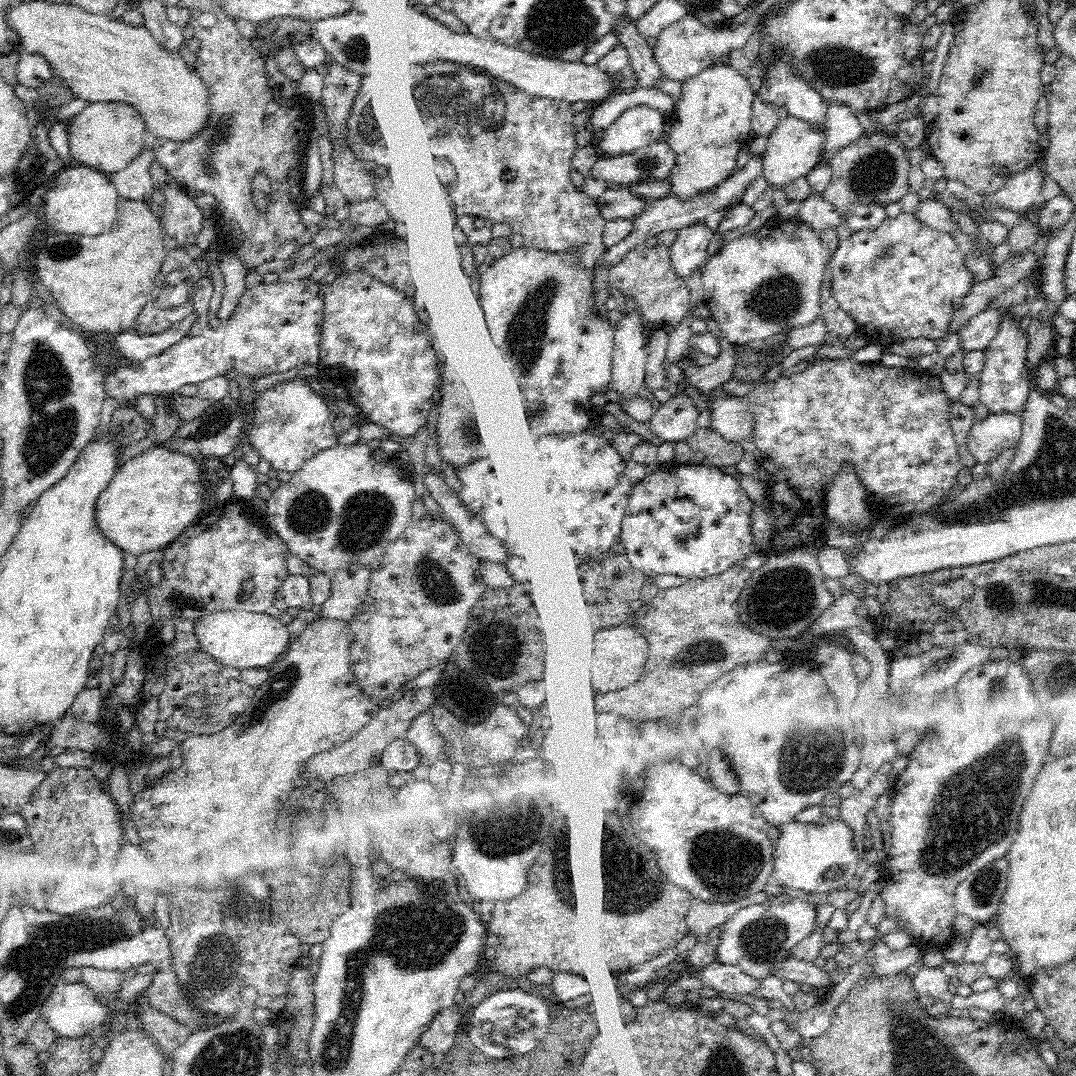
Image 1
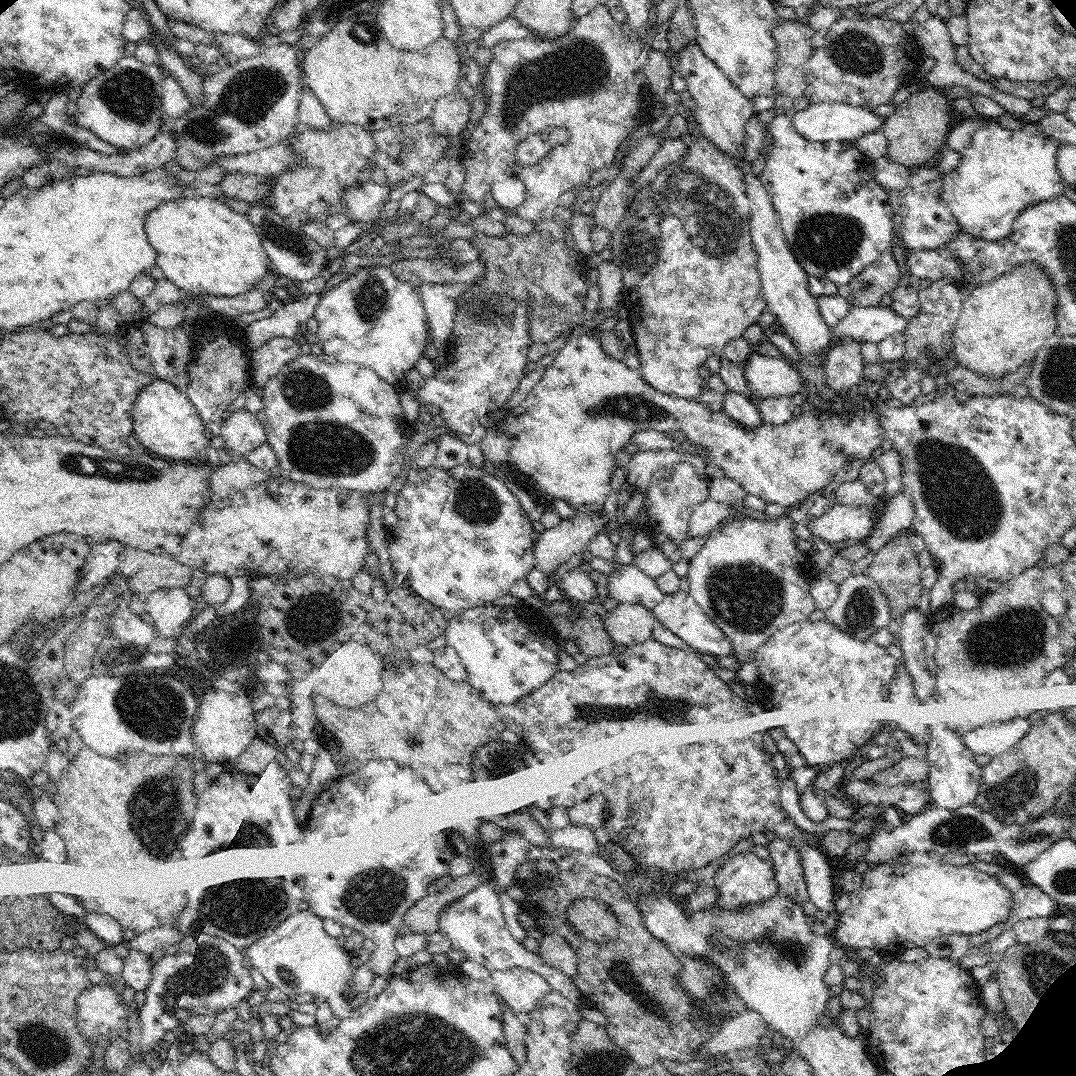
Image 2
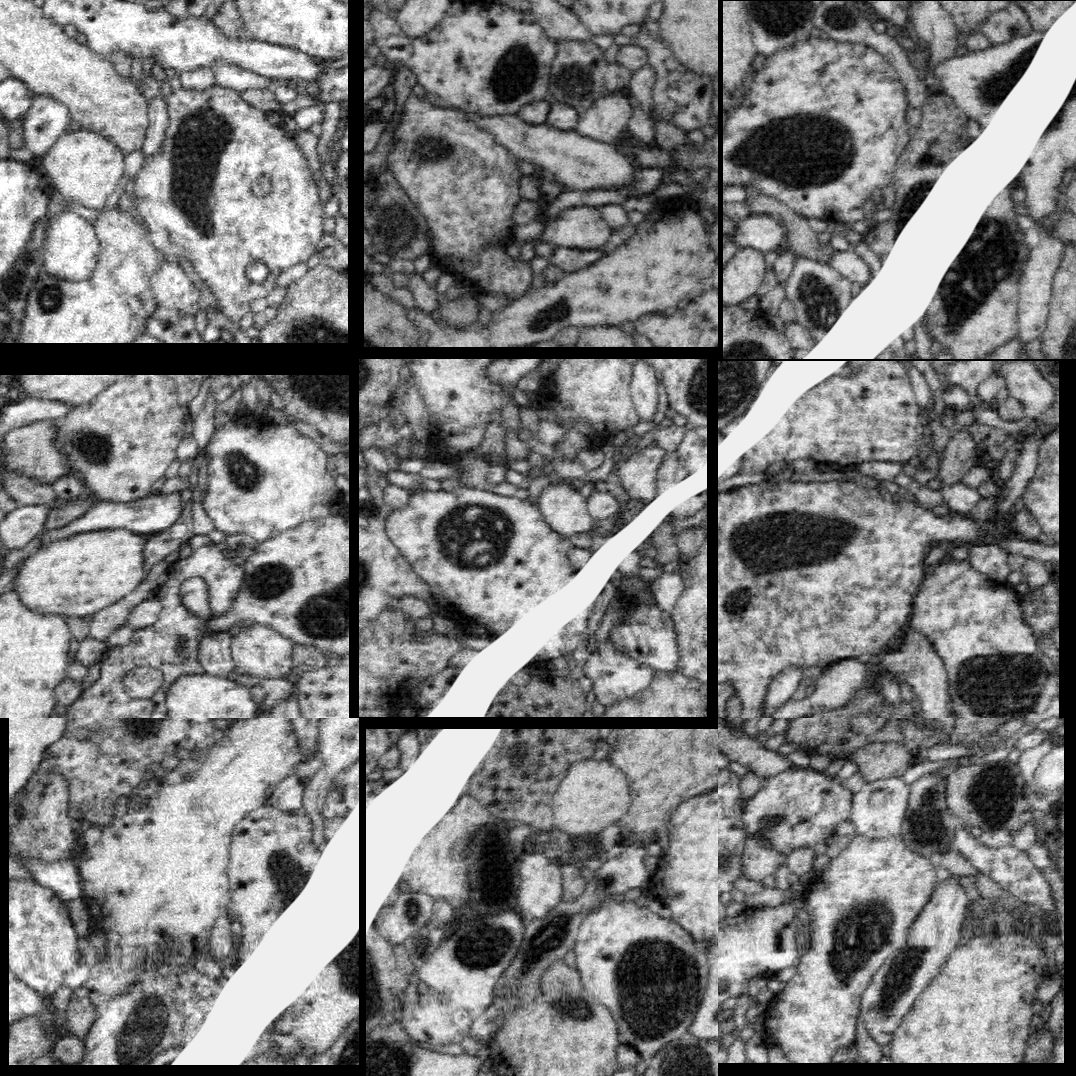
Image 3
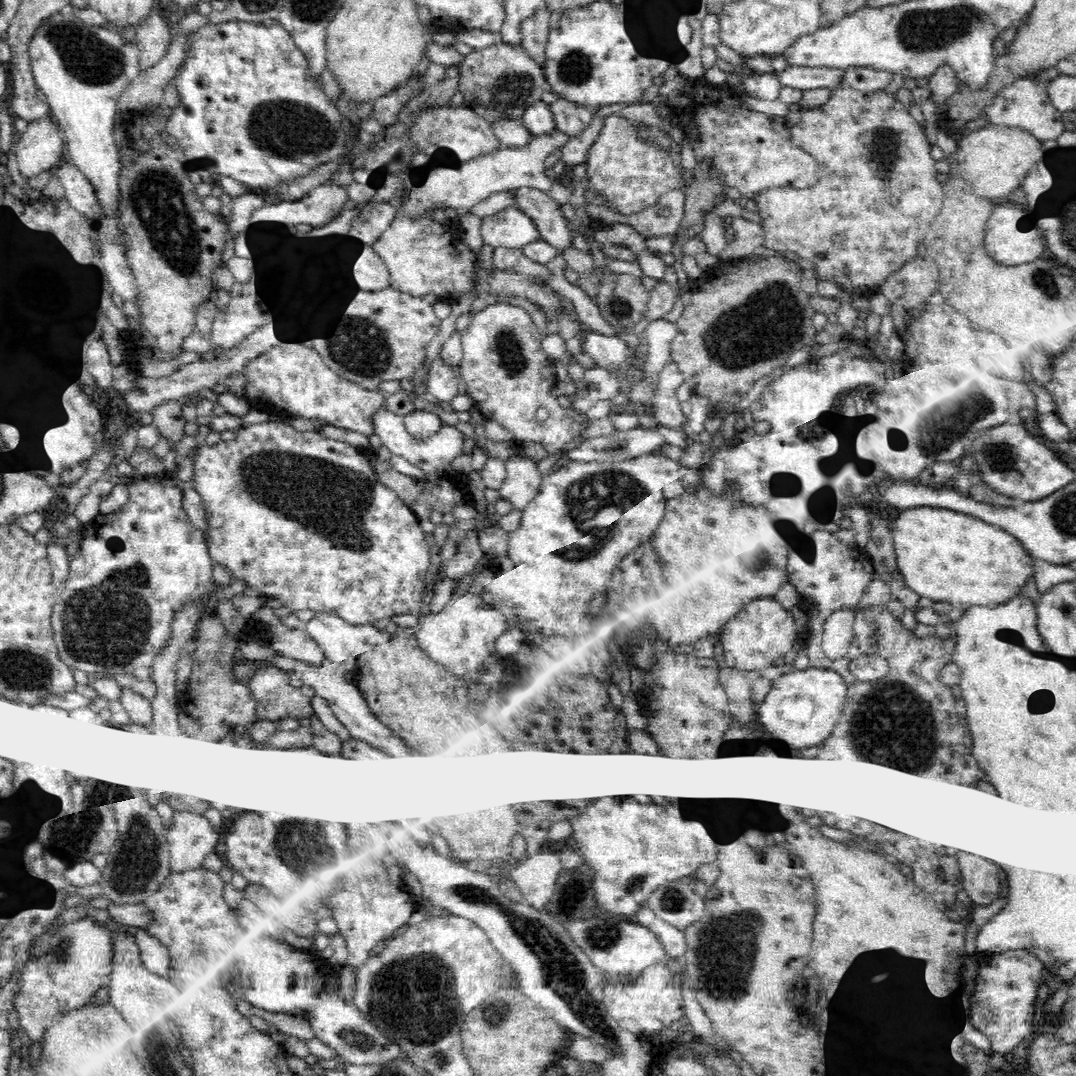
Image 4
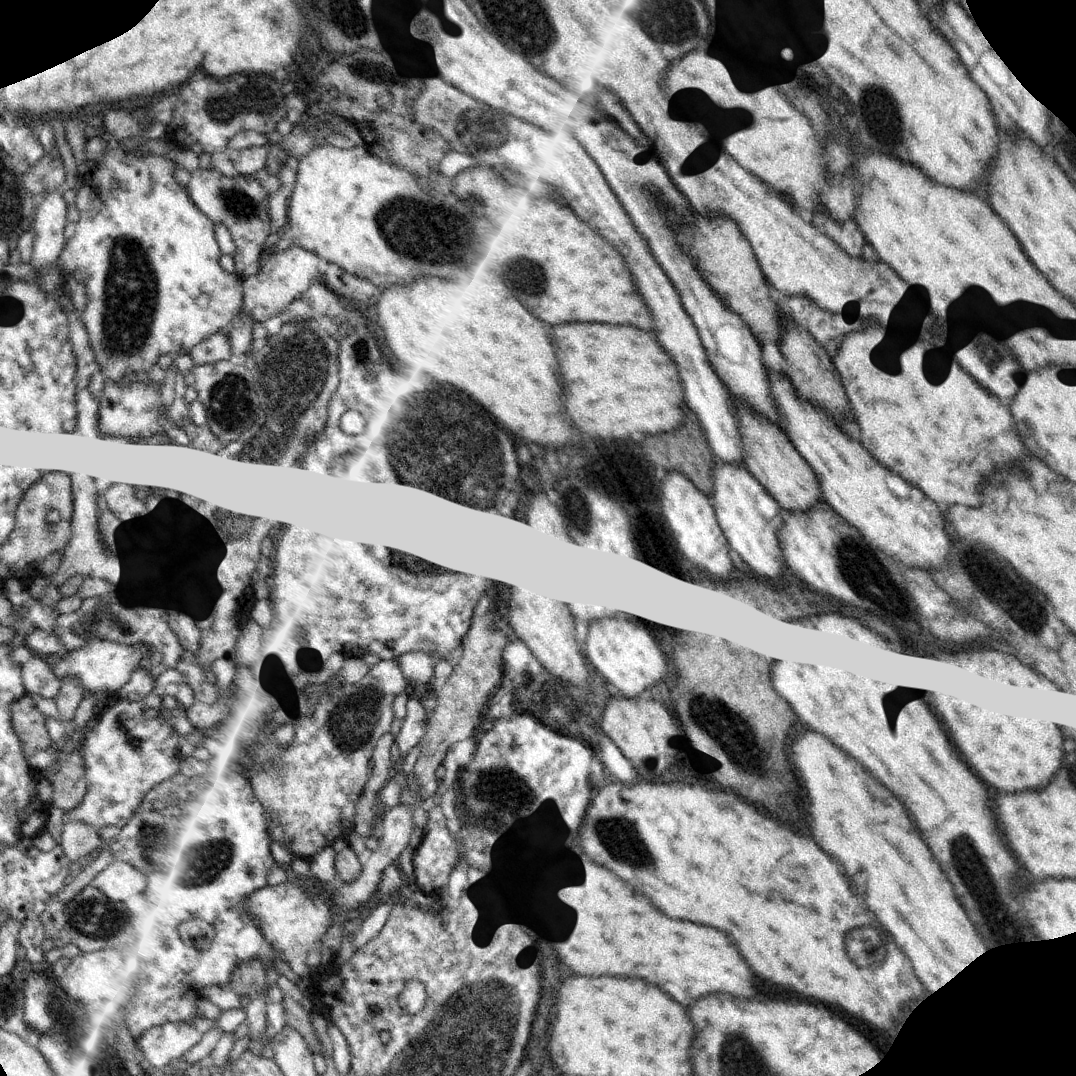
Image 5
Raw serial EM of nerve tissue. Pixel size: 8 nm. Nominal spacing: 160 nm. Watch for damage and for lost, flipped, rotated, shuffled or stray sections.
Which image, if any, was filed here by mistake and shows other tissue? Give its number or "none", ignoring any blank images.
5

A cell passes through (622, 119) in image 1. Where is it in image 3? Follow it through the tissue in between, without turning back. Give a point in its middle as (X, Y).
(582, 227)

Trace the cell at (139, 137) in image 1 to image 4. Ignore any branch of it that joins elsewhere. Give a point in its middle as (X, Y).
(994, 159)

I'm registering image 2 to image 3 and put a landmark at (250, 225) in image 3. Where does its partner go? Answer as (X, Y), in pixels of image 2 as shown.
(538, 155)

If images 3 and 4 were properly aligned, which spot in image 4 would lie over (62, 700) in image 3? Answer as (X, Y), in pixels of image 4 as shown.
(952, 687)

